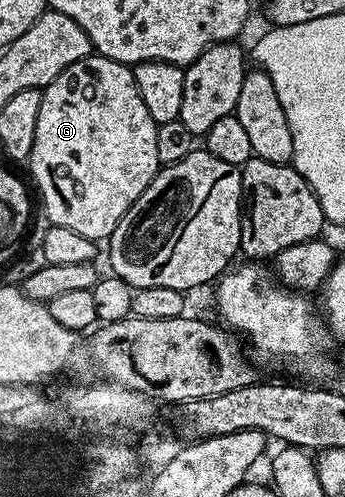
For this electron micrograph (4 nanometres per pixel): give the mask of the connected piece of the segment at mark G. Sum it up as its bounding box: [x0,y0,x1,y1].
[30,55,162,243]

